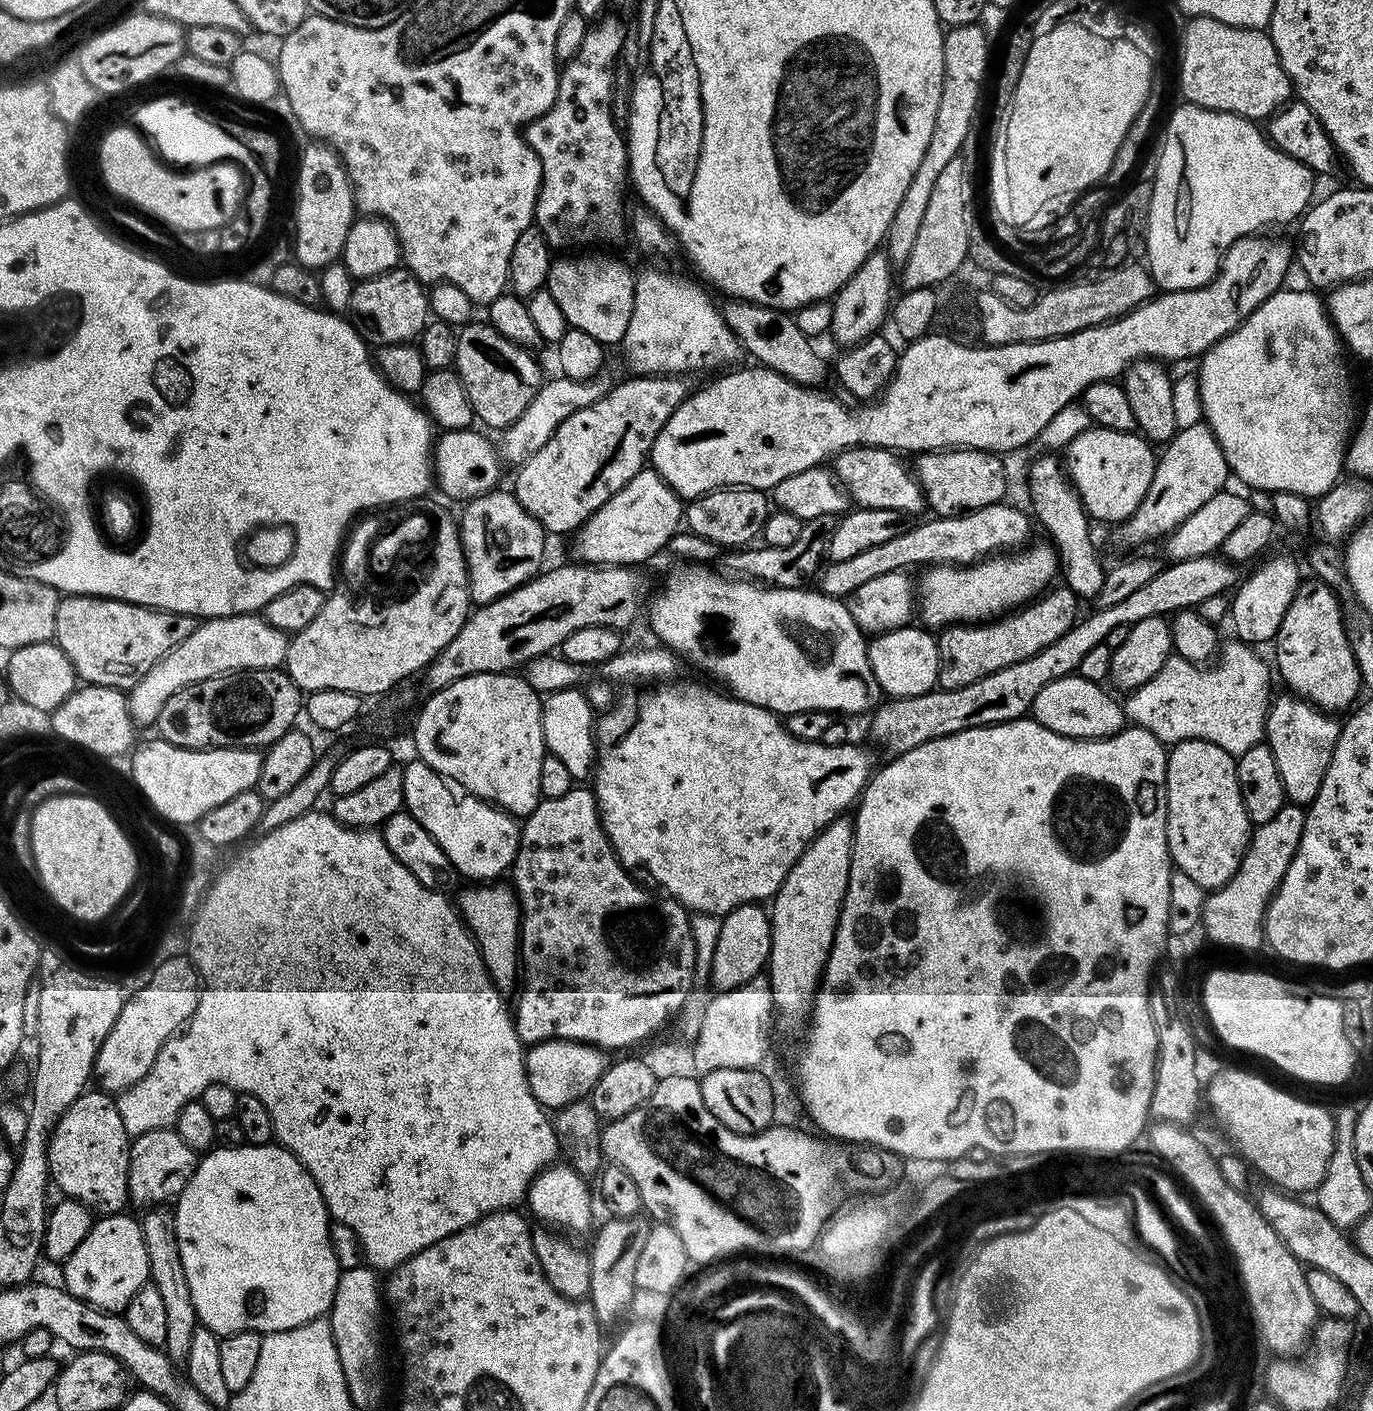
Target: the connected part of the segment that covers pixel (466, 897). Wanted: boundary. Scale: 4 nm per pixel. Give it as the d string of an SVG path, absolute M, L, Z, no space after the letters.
M492 882L487 886L468 886L458 900L458 911L472 937L492 983L507 990L518 980L518 937L520 935L520 906L515 891L507 883Z

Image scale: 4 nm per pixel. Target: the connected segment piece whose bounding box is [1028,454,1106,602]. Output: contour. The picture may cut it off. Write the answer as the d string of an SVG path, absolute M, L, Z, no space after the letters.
M1040 455L1044 456L1038 457L1028 468L1028 496L1032 499L1032 508L1037 518L1052 531L1051 539L1058 549L1058 560L1062 565L1063 583L1075 593L1077 599L1095 601L1105 582L1106 568L1100 565L1100 556L1092 545L1093 525L1088 511L1072 487L1065 465L1052 457L1055 455Z

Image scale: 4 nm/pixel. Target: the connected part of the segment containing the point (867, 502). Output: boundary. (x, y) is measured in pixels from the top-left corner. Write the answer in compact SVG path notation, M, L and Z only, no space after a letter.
M857 446L845 448L834 457L834 475L840 481L851 503L861 508L881 508L915 514L926 508L924 489L913 469L899 460L895 451L887 448Z

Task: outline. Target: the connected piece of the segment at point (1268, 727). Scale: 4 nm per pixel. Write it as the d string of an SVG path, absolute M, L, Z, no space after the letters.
M1293 694L1285 695L1277 695L1269 703L1268 717L1264 719L1264 735L1277 764L1285 797L1291 803L1307 806L1318 794L1322 778L1326 778L1326 766L1330 766L1342 724L1335 715L1321 711L1307 700Z

